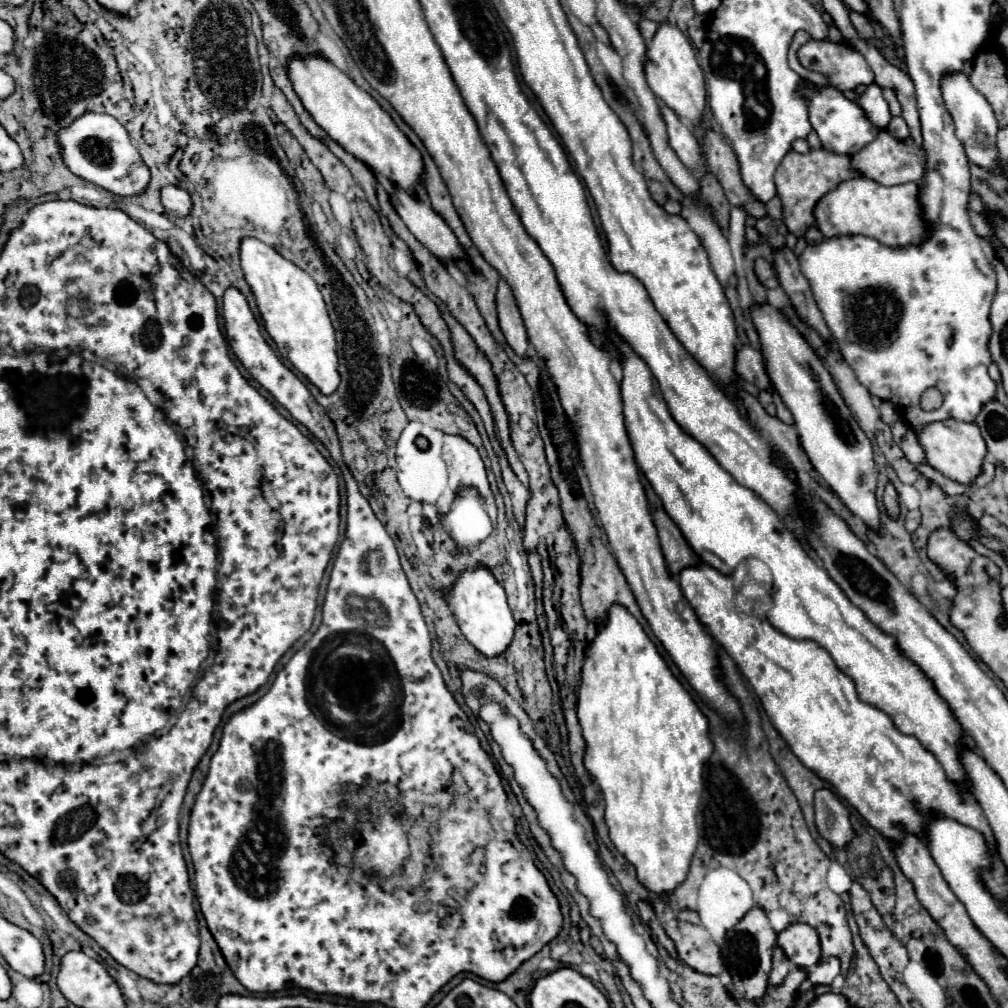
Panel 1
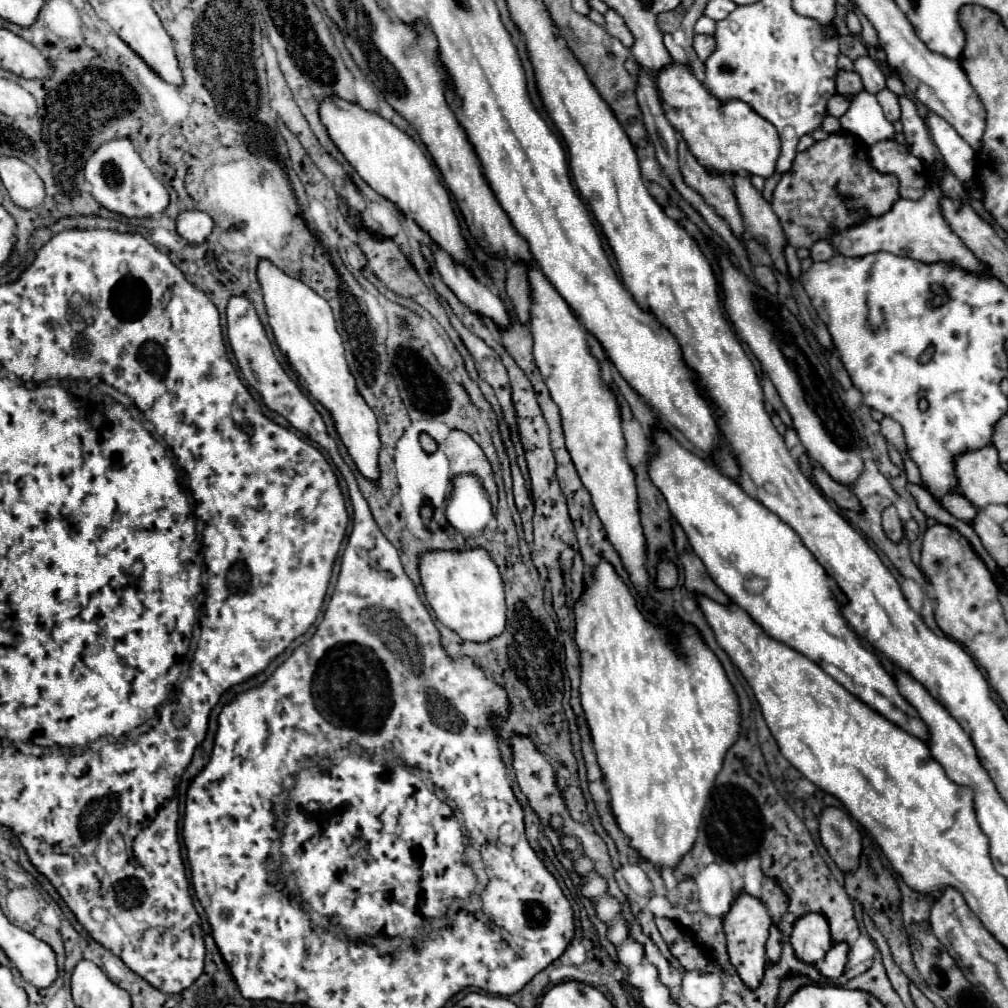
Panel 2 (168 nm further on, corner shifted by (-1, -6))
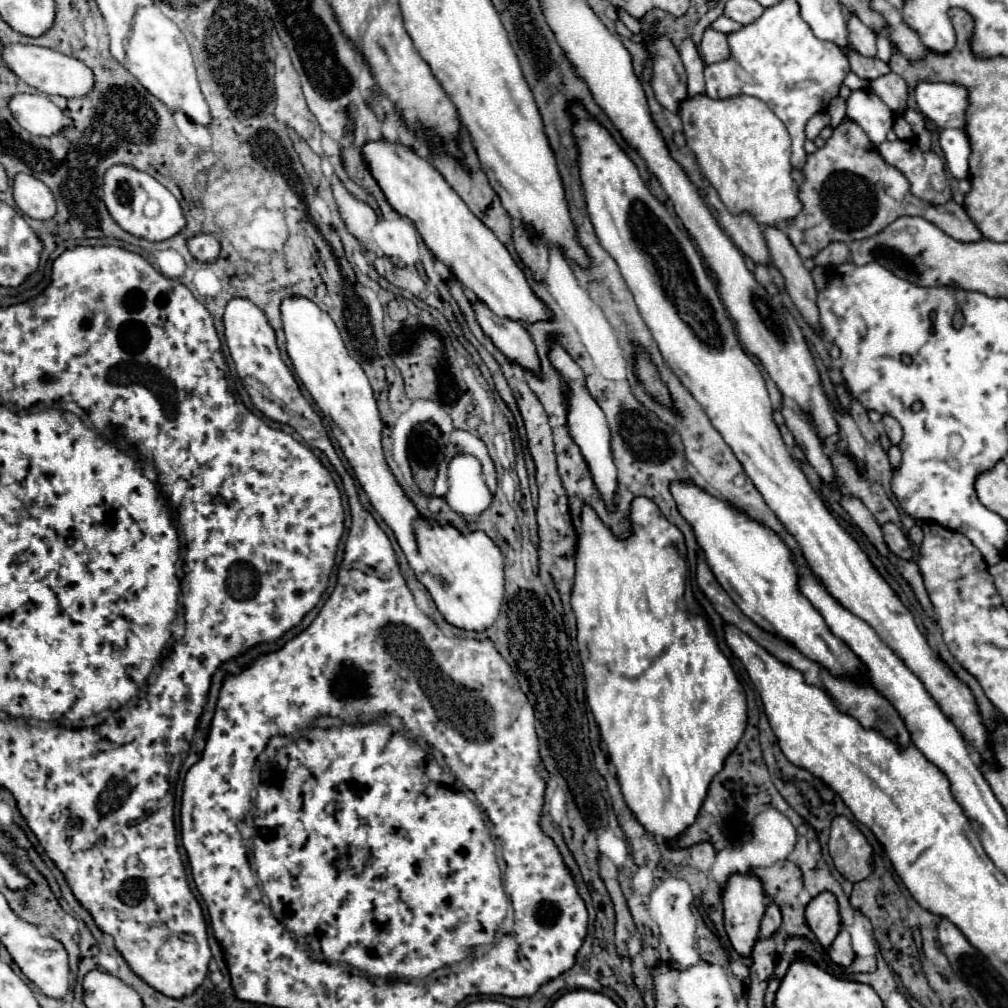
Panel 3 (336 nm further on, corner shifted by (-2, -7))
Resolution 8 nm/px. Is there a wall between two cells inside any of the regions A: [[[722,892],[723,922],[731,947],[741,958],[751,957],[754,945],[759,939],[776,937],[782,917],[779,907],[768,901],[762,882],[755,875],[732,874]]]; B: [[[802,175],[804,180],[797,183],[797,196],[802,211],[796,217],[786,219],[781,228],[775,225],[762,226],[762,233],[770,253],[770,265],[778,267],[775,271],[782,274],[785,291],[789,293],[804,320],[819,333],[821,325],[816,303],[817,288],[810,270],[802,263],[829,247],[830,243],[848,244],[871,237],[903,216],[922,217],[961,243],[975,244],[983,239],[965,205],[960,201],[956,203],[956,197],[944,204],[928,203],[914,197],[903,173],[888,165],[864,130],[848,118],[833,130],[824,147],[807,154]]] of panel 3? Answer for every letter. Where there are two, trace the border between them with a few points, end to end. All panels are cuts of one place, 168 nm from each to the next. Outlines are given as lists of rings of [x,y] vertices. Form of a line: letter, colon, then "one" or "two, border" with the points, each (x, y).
A: two, border (768, 901), (758, 927), (759, 938)
B: two, border (781, 228), (791, 244), (802, 260)

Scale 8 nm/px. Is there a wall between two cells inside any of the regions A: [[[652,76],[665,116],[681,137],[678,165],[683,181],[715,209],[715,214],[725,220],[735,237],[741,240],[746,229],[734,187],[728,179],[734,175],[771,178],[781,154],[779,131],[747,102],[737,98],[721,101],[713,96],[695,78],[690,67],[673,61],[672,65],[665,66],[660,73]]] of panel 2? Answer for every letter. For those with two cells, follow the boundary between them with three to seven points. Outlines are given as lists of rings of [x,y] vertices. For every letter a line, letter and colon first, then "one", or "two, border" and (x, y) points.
A: two, border (681, 137), (692, 155), (708, 171), (728, 178)

